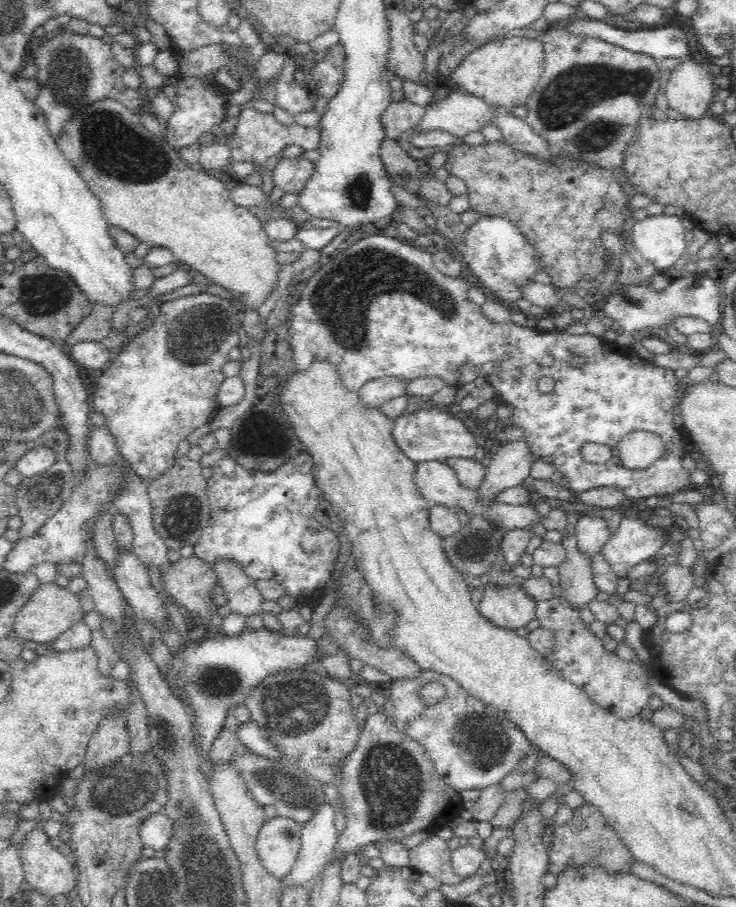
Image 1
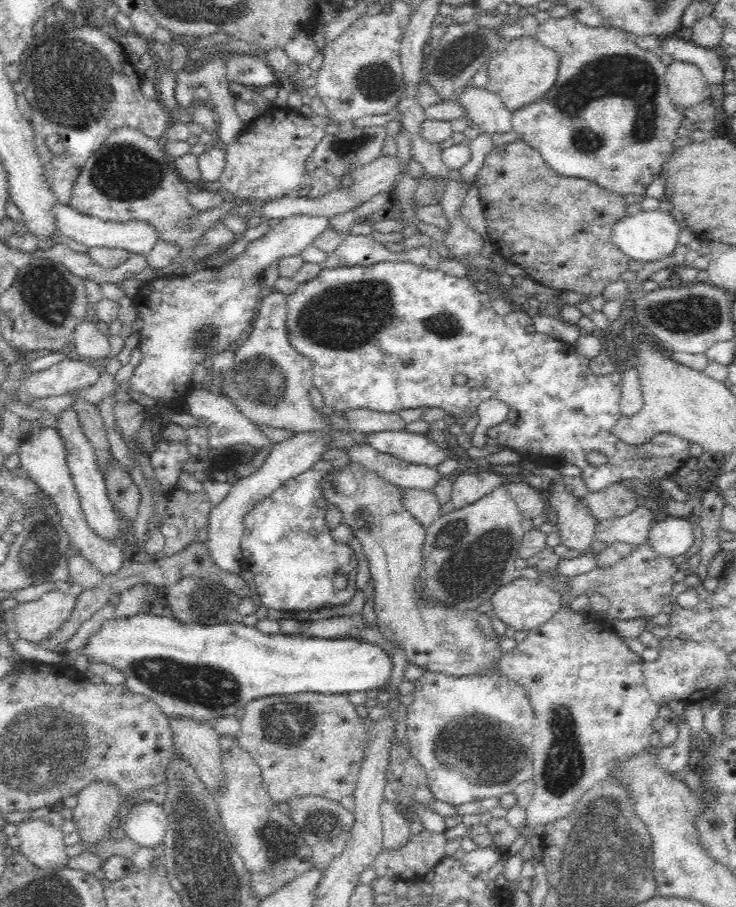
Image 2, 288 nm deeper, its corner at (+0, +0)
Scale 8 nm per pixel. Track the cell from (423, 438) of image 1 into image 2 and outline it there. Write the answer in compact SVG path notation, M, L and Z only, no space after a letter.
M390 430L390 432L370 434L366 438L366 442L374 450L396 456L408 464L422 464L422 466L436 468L438 464L442 464L448 458L448 450L442 452L434 444L434 440L426 438L424 434L410 434L406 430L398 430L398 432Z

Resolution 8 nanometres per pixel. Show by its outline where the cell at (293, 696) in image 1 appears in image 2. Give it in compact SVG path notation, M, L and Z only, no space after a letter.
M300 692L288 696L266 696L252 700L244 708L240 736L236 744L240 750L256 762L262 772L262 782L266 794L276 806L288 804L292 798L326 798L330 802L342 802L342 798L356 794L360 780L360 768L368 752L368 732L374 722L360 718L356 714L356 698L348 694L320 694L320 692Z

